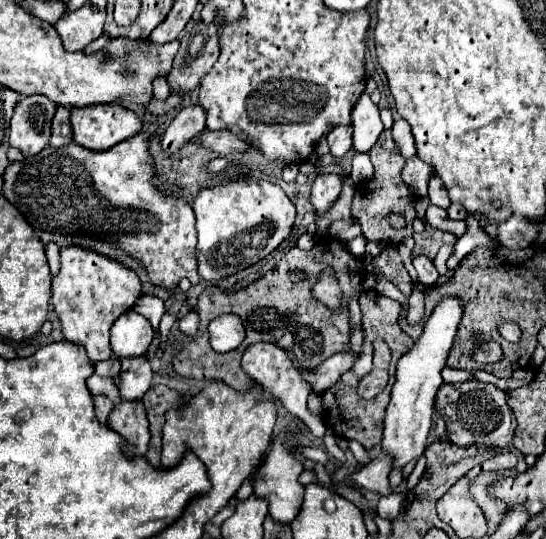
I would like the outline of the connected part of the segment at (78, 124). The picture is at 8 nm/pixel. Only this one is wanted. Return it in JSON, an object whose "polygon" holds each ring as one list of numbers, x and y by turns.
{"polygon":[[117,102,71,108,73,140,89,150,107,150,139,134,141,126,141,118]]}

